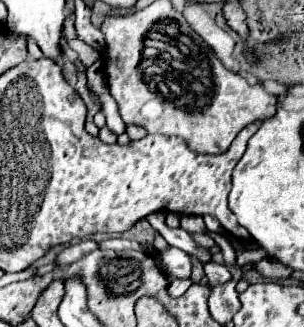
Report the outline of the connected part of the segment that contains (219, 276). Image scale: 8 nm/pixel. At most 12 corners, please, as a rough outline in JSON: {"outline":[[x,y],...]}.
{"outline":[[206,262],[204,272],[210,286],[232,280],[228,268]]}

